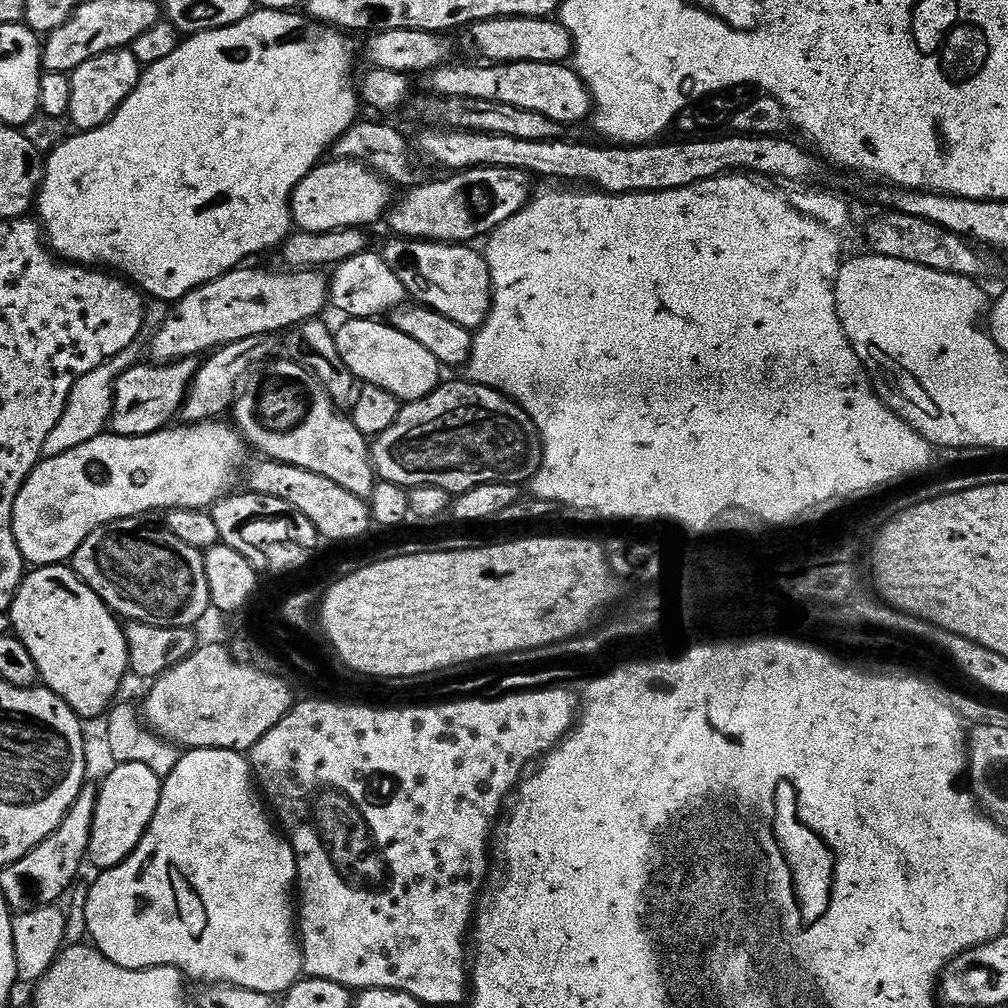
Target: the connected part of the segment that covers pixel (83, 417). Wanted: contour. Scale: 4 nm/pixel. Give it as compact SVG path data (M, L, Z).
M135 347L128 348L107 364L90 370L90 374L86 374L77 382L66 402L66 410L62 414L58 426L54 426L50 438L46 438L43 450L45 457L66 454L66 450L74 450L74 446L82 446L82 442L90 442L109 427L112 419L112 393L116 390L116 379L127 368L131 368L133 364L137 363L136 351Z

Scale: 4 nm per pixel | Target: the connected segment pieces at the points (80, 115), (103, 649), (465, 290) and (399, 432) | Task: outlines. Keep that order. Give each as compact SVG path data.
M128 48L98 54L90 58L90 62L82 62L82 66L78 66L70 74L72 89L67 119L70 124L72 120L73 129L89 132L95 128L101 128L136 89L141 75L142 65Z
M64 564L40 566L32 570L32 573L24 581L19 581L10 619L12 619L11 631L26 646L26 650L30 650L30 654L34 654L34 662L40 671L40 680L43 681L51 692L61 696L76 711L77 716L87 718L87 716L101 715L100 717L103 717L113 707L114 701L117 699L115 696L120 692L120 683L123 682L124 675L127 677L130 672L128 667L128 643L124 637L124 628L121 621L102 602L102 598L98 598L98 594L94 594L94 590L90 590L90 586L86 586L86 582L82 582L80 577L72 571L71 567Z
M391 238L382 247L386 266L398 274L402 286L417 305L433 308L438 314L458 322L458 326L478 330L492 309L492 279L487 259L475 252L475 247L462 244L442 244L426 240Z
M467 379L464 380L452 380L449 384L448 381L441 383L440 387L435 388L426 398L405 403L400 409L396 424L390 426L390 430L386 430L382 435L375 437L371 441L372 466L376 469L376 475L381 481L394 483L398 487L407 490L420 487L440 487L442 490L448 491L451 494L469 492L471 488L477 488L483 484L518 484L524 486L531 481L532 476L540 468L542 454L544 453L544 447L542 446L540 435L534 426L534 422L509 396L495 392L493 388L487 388L484 384L474 384Z

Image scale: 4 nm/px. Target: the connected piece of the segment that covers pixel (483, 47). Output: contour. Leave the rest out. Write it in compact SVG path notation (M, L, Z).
M507 17L488 19L469 24L466 29L468 44L489 63L512 63L514 61L561 64L572 56L572 36L563 23L554 18Z

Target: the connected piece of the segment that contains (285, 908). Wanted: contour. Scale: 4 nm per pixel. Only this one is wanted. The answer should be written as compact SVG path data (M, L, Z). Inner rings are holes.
M193 748L185 751L178 766L174 766L171 774L163 777L158 810L136 849L118 866L105 868L97 876L100 877L93 882L92 889L84 900L84 924L92 935L91 943L103 956L110 958L110 962L130 970L176 968L189 981L204 980L200 982L205 985L217 982L233 984L246 990L269 994L283 994L301 979L304 954L298 943L297 929L294 927L294 889L298 884L296 855L292 845L278 831L265 801L258 795L252 765L247 755L225 748Z

